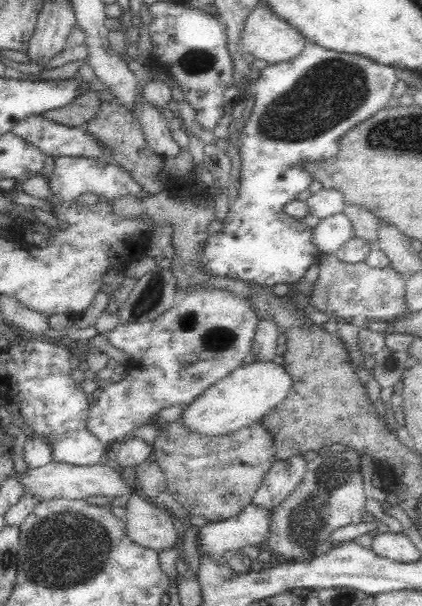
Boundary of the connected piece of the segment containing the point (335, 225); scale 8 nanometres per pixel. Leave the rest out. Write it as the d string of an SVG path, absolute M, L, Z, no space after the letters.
M343 212L322 219L313 228L313 243L324 255L334 255L353 236L353 222Z

